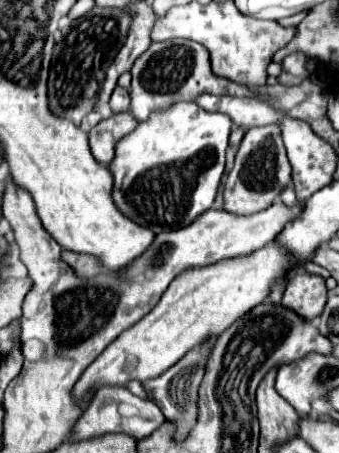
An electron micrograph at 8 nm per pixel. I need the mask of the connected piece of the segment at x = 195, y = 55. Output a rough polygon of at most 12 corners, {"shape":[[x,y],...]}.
{"shape":[[191,39],[151,43],[131,69],[131,113],[203,93],[257,97],[213,75]]}

